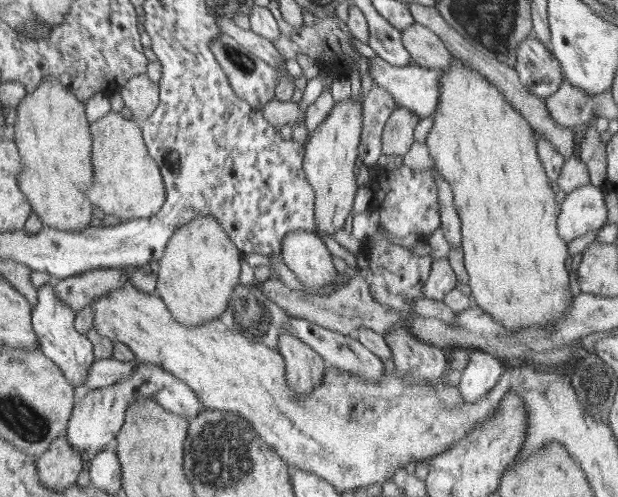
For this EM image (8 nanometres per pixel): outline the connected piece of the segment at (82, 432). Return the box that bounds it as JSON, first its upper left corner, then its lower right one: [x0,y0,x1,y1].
[64,361,205,455]

